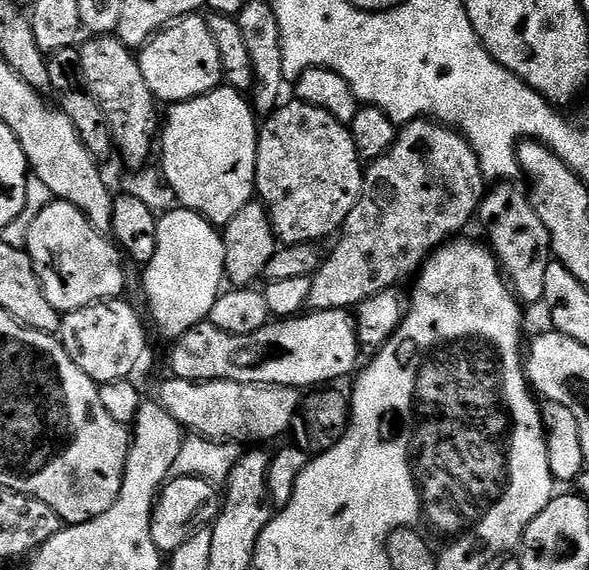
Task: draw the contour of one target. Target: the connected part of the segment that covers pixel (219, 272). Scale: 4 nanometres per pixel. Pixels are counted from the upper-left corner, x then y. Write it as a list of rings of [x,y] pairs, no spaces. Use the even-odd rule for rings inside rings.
[[[171,208],[159,218],[157,228],[157,252],[153,252],[153,260],[145,263],[147,270],[143,274],[143,294],[147,297],[147,306],[151,309],[151,318],[155,326],[168,340],[180,338],[194,326],[208,321],[211,309],[221,293],[225,282],[223,261],[225,260],[225,244],[222,233],[201,215],[192,210]]]

